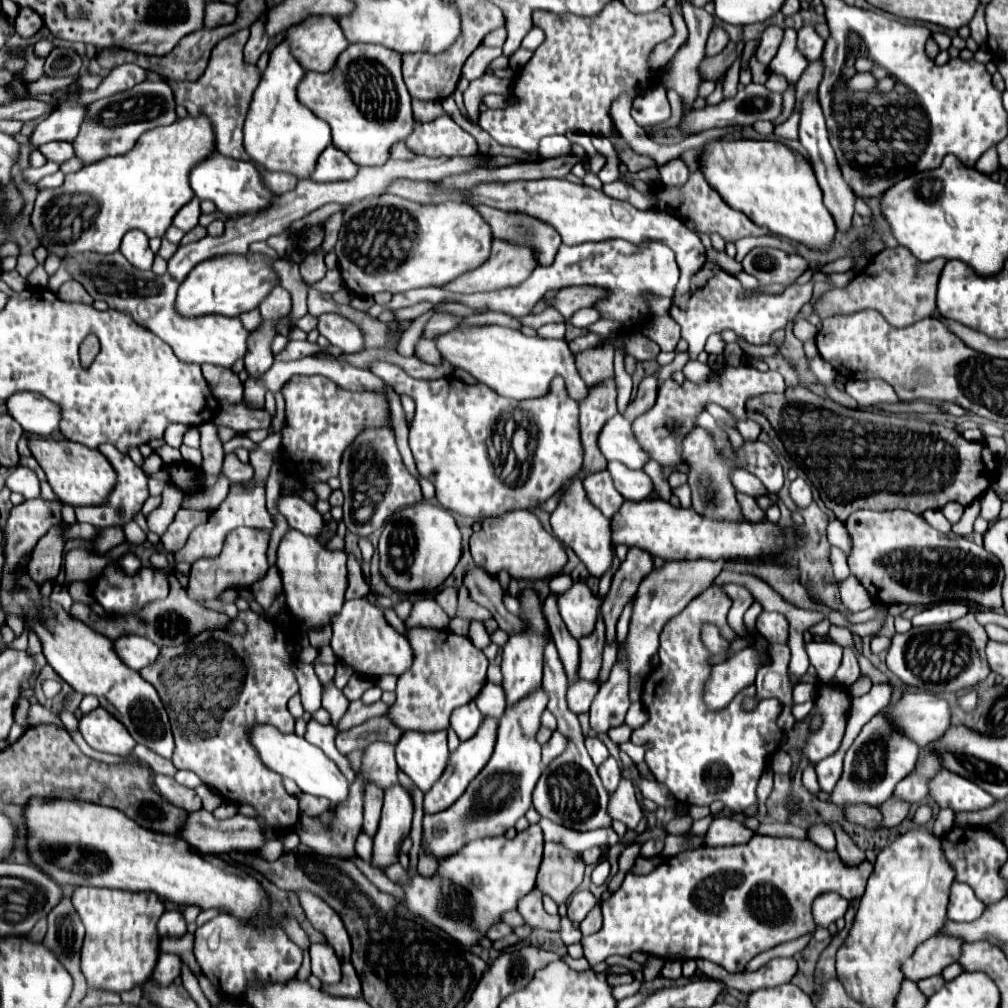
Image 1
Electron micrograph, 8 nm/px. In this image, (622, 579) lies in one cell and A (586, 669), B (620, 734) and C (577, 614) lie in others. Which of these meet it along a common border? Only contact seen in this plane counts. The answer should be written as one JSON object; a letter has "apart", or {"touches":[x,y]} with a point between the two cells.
{"A":{"touches":[604,628]},"B":"apart","C":{"touches":[600,606]}}

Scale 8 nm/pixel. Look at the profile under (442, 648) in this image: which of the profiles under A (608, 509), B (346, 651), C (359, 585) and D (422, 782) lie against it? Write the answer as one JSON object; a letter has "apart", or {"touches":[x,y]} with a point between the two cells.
{"A":"apart","B":{"touches":[412,655]},"C":"apart","D":{"touches":[424,731]}}

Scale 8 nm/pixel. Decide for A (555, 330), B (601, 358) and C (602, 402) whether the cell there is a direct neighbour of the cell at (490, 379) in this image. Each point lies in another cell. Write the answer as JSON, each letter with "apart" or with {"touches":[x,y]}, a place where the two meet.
{"A":{"touches":[550,338]},"B":{"touches":[578,372]},"C":{"touches":[586,394]}}

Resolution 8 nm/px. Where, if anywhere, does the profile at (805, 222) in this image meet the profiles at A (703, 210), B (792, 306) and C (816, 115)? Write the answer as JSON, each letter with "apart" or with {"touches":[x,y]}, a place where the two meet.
{"A":{"touches":[731,205]},"B":"apart","C":{"touches":[822,196]}}

